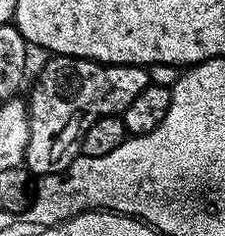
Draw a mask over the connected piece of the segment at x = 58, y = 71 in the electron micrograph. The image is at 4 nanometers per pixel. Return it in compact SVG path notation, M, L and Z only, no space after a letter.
M52 55L40 69L40 78L32 85L32 94L26 97L30 137L26 143L24 165L29 173L42 178L48 173L60 173L75 157L81 156L80 140L94 123L103 117L123 115L131 101L150 84L148 70L142 65L104 65L101 61L87 61L84 57Z

